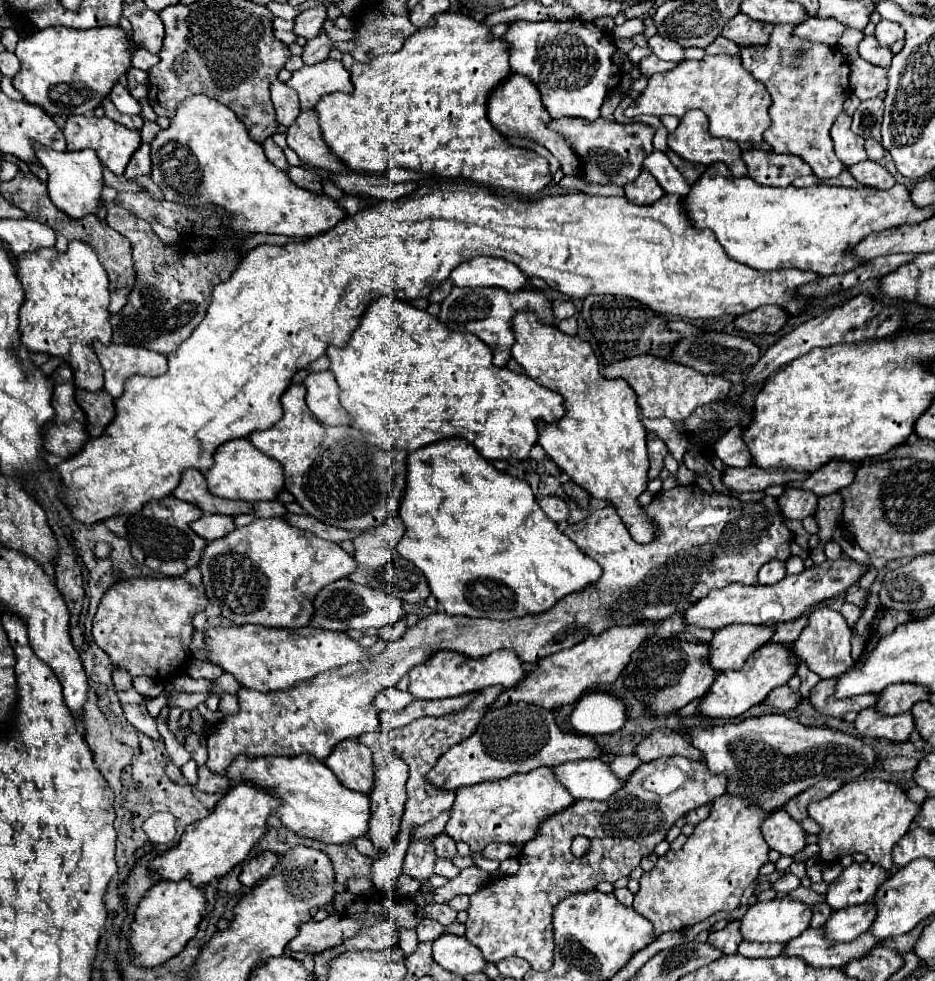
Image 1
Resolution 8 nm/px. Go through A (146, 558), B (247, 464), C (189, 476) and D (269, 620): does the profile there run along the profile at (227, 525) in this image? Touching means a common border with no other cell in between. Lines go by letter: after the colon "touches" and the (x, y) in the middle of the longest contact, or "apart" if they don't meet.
A: touches (196, 532)
B: apart
C: touches (220, 514)
D: touches (223, 536)

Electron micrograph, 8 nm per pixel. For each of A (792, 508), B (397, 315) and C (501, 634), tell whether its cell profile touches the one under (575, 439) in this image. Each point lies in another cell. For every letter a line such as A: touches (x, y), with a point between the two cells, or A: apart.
A: apart
B: touches (552, 390)
C: touches (629, 532)

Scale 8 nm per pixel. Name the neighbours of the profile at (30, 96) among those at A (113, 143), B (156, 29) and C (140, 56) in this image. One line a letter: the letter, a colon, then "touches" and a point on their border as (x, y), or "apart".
A: touches (80, 114)
B: touches (133, 41)
C: touches (132, 56)

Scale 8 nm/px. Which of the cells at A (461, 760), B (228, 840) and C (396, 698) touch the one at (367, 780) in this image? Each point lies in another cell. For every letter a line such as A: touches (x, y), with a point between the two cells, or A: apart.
A: apart
B: apart
C: apart

